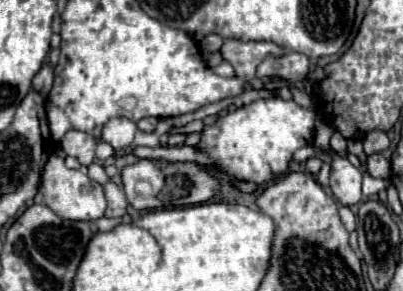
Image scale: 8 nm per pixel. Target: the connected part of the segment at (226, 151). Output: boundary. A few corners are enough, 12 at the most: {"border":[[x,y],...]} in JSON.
{"border":[[259,99],[205,125],[219,173],[269,183],[313,145],[315,113]]}

